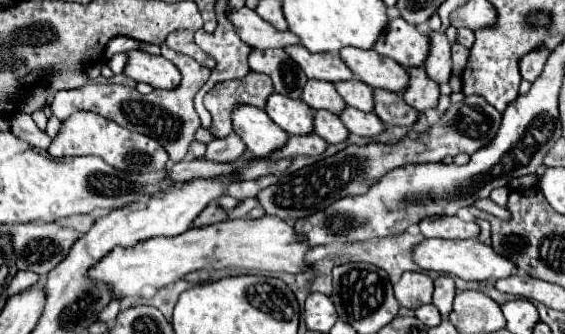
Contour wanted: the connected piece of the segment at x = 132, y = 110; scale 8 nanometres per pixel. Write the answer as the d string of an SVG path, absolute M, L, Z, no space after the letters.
M162 45L160 49L162 49L162 55L166 59L170 59L182 71L182 83L176 89L170 89L170 91L154 89L150 95L142 95L136 89L128 89L128 87L122 87L122 85L88 83L80 89L58 91L52 105L50 105L52 115L58 117L60 121L66 121L76 111L98 113L104 119L110 119L110 121L114 121L114 123L118 123L126 129L132 129L132 131L138 131L142 135L154 137L168 151L170 161L174 161L174 163L182 161L188 153L188 147L194 139L196 129L200 127L200 119L194 111L194 95L202 89L202 85L210 77L210 69L202 67L192 57L186 57L182 53L176 53L176 51L168 49L166 45Z

